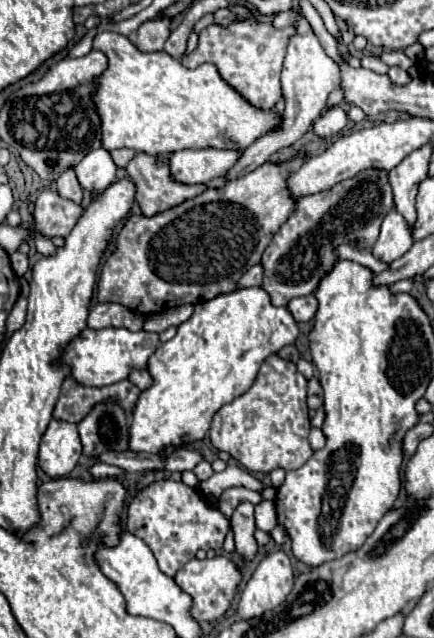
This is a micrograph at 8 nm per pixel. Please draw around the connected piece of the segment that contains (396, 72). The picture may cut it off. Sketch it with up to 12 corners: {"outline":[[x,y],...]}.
{"outline":[[390,67],[388,77],[394,85],[408,85],[410,73]]}

